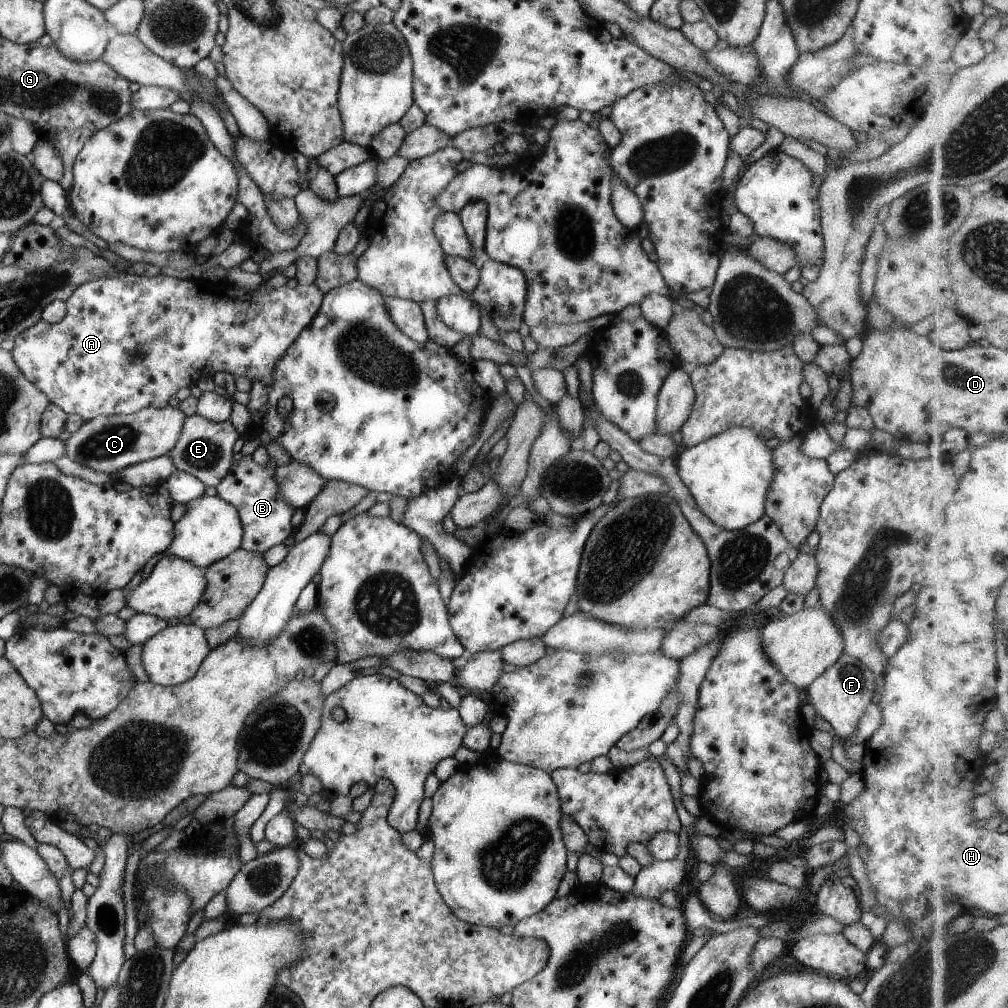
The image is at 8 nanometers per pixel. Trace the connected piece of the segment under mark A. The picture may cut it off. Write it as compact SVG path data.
M128 271L127 273L117 274L114 277L96 278L83 284L77 285L71 294L66 298L65 316L54 325L44 323L39 320L27 330L18 334L14 339L11 356L21 374L33 386L40 390L50 403L57 408L62 409L65 414L80 416L84 421L94 419L96 416L103 415L128 415L145 407L161 408L167 405L167 400L179 390L180 387L190 388L201 378L211 378L215 372L228 372L233 376L246 376L251 382L260 380L260 383L267 384L276 363L276 360L286 351L286 348L294 342L296 336L305 328L315 313L319 310L323 293L313 284L299 285L293 289L285 285L265 292L265 282L256 290L243 291L233 285L227 285L225 282L220 284L211 284L196 279L176 279L159 273L152 278L135 275Z

